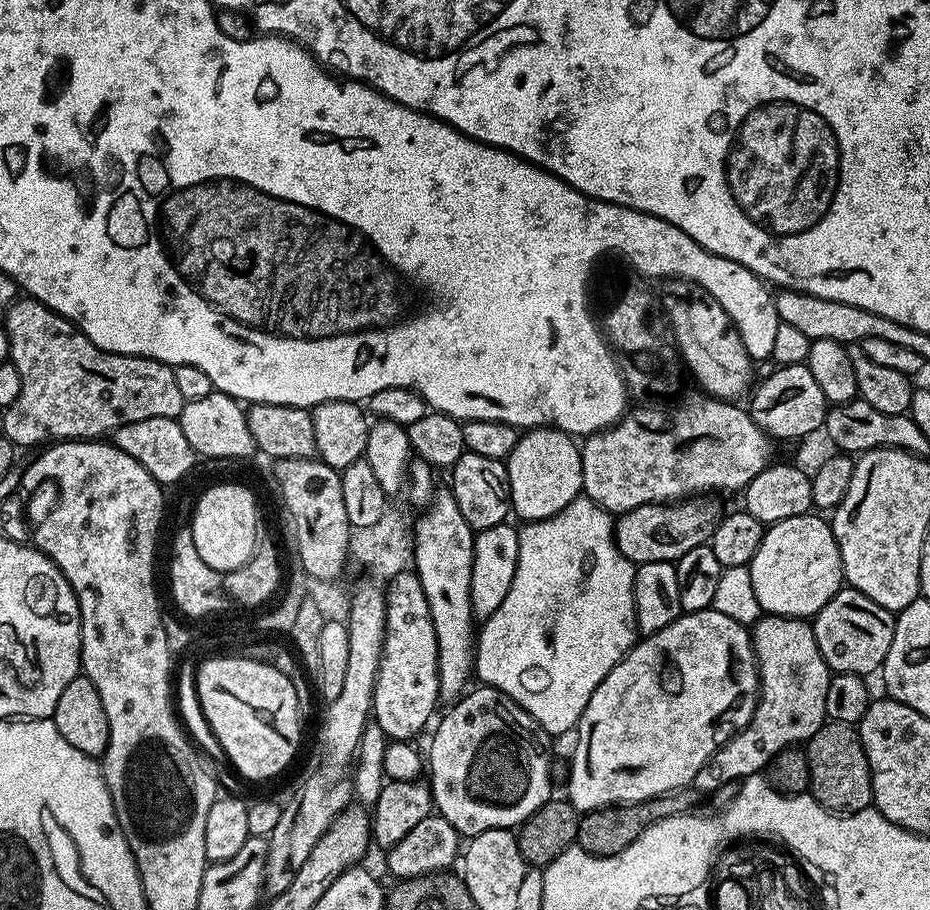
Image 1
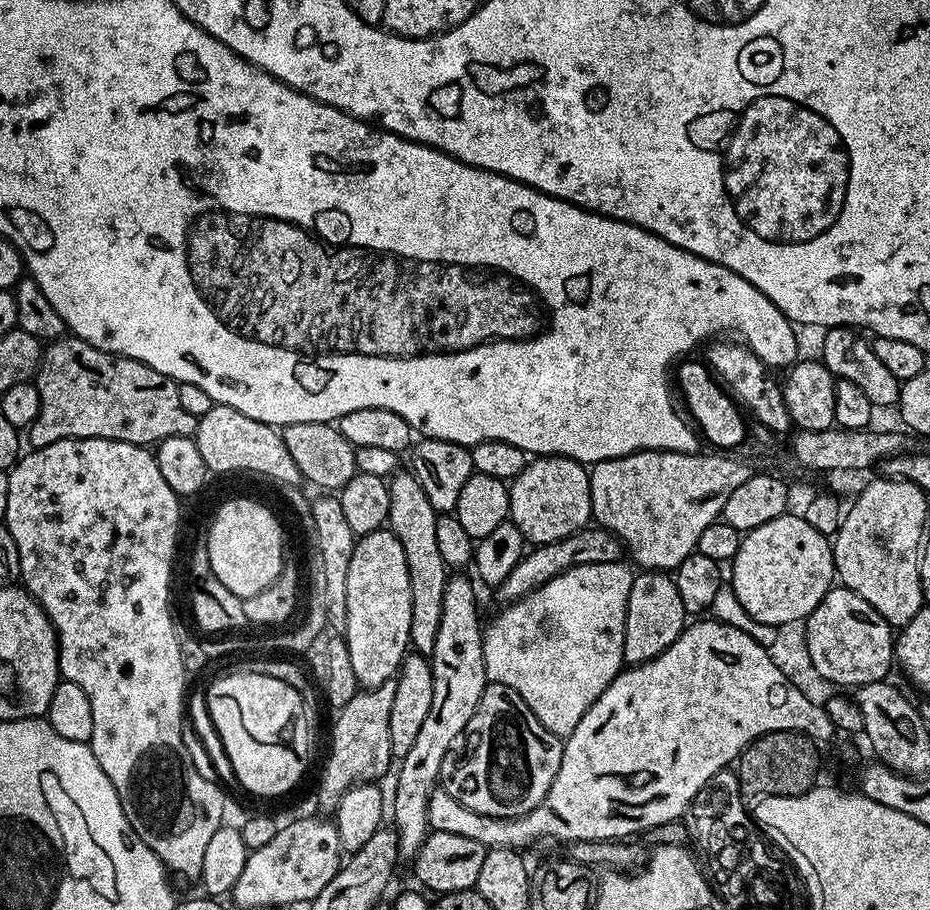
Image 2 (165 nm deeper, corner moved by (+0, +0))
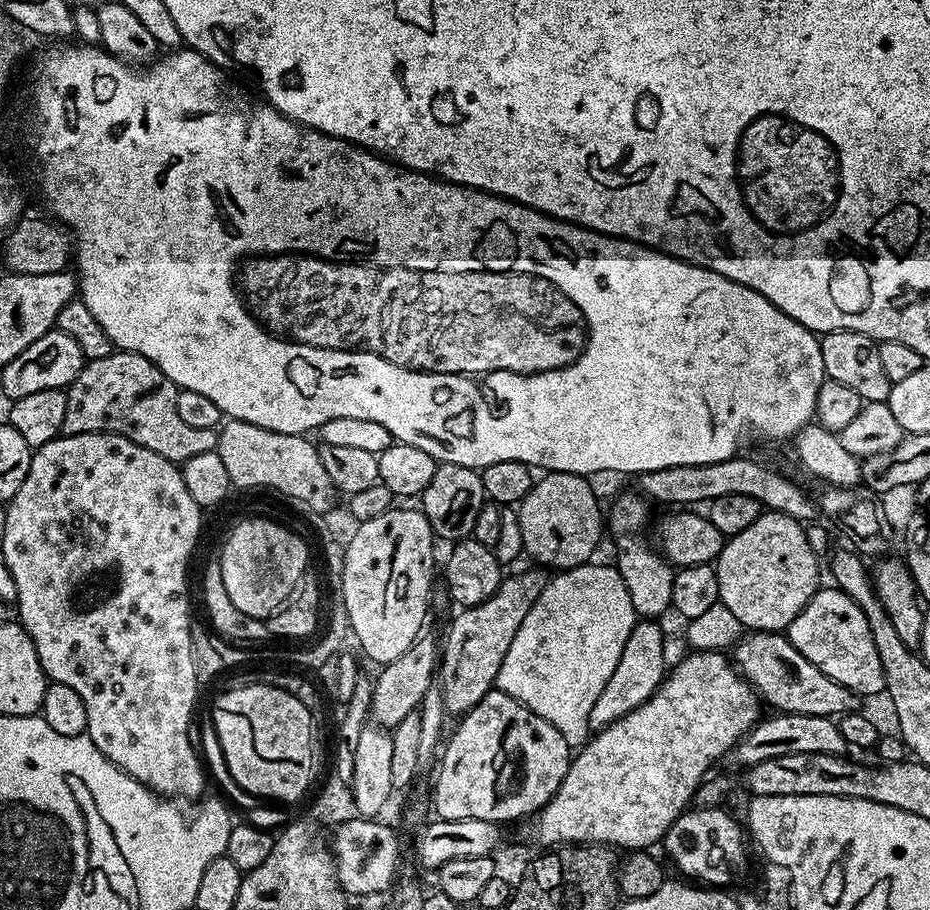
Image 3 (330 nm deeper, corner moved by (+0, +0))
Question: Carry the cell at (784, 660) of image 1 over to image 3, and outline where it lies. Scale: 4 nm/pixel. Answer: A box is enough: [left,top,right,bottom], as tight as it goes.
[663,807,750,886]

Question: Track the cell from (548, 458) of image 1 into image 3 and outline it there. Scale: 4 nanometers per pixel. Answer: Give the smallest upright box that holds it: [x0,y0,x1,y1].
[518,472,602,570]

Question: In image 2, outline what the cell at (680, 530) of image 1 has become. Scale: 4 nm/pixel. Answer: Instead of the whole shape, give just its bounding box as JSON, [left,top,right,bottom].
[498,526,625,602]

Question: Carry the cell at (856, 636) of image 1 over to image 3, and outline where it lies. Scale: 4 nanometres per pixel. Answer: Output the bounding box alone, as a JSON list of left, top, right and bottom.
[786,586,885,697]

